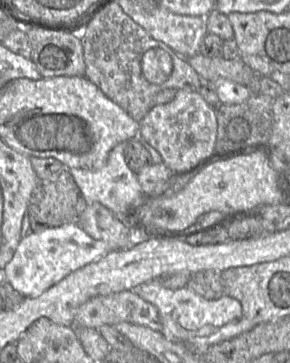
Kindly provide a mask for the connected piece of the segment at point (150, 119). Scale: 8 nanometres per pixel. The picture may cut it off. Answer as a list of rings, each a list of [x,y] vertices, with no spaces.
[[[178,89],[171,102],[155,105],[148,111],[140,122],[140,136],[159,152],[163,163],[172,171],[186,169],[215,149],[216,109],[198,92]]]

